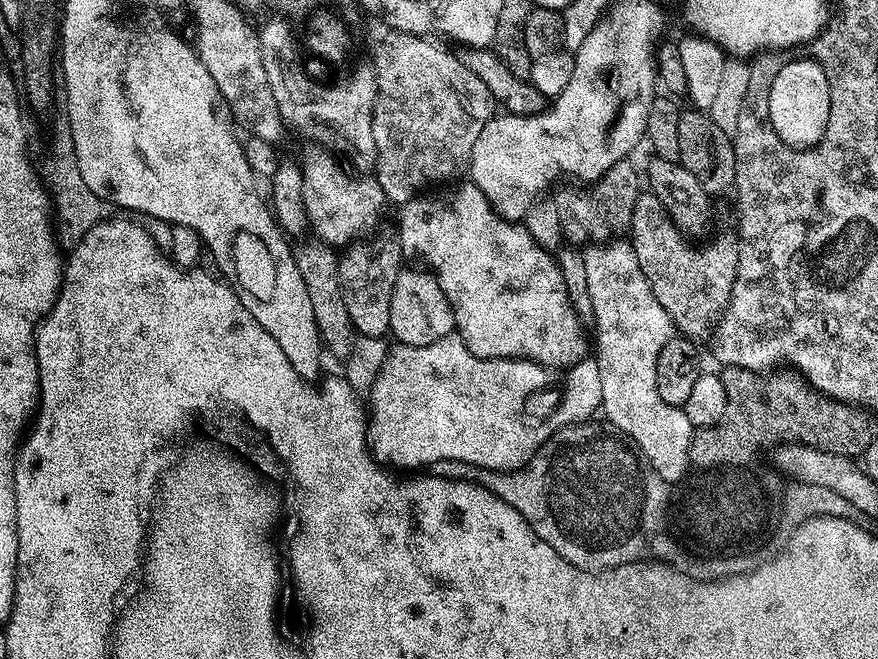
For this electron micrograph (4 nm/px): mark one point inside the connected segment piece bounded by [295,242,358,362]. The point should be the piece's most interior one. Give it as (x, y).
(320, 268)

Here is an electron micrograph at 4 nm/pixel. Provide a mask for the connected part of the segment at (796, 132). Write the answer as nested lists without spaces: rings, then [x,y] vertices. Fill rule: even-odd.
[[[796,58],[788,63],[779,65],[778,72],[770,86],[770,114],[771,125],[775,126],[778,136],[784,142],[796,147],[812,147],[822,138],[830,118],[830,88],[828,71],[812,58]]]

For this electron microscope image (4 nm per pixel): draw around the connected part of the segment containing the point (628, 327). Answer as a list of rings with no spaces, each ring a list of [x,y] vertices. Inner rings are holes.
[[[608,242],[603,246],[596,246],[589,249],[584,254],[586,266],[587,285],[590,290],[590,297],[593,298],[594,306],[594,329],[596,328],[596,348],[600,351],[600,360],[598,359],[598,370],[602,374],[602,402],[600,407],[603,415],[610,422],[620,424],[621,428],[625,428],[636,440],[640,440],[640,434],[648,434],[650,428],[650,418],[654,420],[654,398],[656,402],[662,402],[662,398],[658,398],[658,382],[656,381],[656,367],[658,366],[658,354],[662,354],[662,346],[666,346],[666,342],[671,340],[674,335],[672,319],[670,314],[666,314],[666,310],[662,310],[662,306],[658,303],[658,298],[654,298],[654,290],[650,290],[650,282],[646,282],[646,274],[642,274],[642,266],[638,266],[638,258],[632,252],[631,243],[628,242]]]

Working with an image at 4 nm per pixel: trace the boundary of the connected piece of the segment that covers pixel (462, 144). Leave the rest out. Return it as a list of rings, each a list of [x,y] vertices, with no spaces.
[[[395,30],[385,33],[374,48],[374,178],[382,186],[385,201],[402,206],[425,190],[447,185],[469,171],[478,134],[494,115],[494,101],[486,82],[467,68],[459,55],[447,52],[443,43]]]

